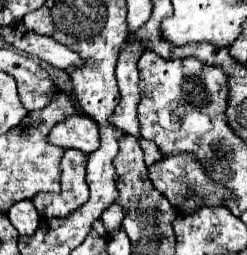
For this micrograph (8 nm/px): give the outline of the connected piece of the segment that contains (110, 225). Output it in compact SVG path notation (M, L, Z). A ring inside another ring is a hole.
M111 204L111 206L101 214L101 220L103 220L107 232L115 232L115 230L119 230L119 228L121 228L121 220L123 220L123 216L125 216L125 212L121 210L121 206Z

